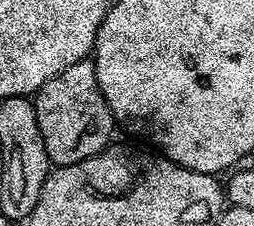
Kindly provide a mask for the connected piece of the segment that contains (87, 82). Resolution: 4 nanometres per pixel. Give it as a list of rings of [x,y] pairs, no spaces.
[[[87,57],[76,61],[76,65],[68,65],[68,69],[56,73],[56,77],[52,77],[36,92],[32,102],[36,109],[36,125],[40,125],[40,137],[44,137],[44,149],[48,149],[48,157],[54,167],[76,165],[80,161],[92,157],[97,151],[105,151],[111,142],[110,134],[116,131],[114,117],[111,115],[108,105],[100,93],[100,85],[96,81],[93,58]]]

